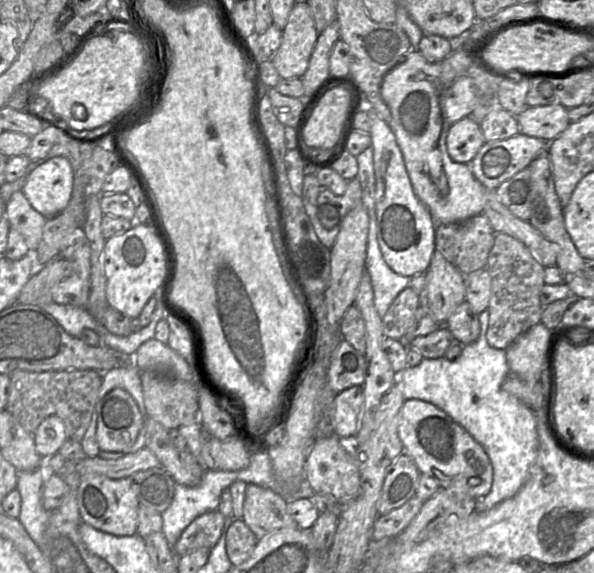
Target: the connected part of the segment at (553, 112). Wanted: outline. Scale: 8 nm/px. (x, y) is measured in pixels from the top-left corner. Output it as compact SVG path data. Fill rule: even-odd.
M560 104L527 107L516 116L521 133L551 142L571 123L568 109Z

